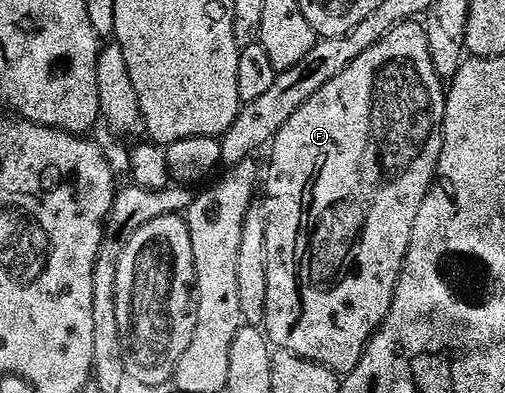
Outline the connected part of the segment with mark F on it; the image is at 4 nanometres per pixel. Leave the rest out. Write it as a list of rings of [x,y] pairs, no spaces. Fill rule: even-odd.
[[[410,20],[403,24],[399,24],[391,32],[387,32],[387,36],[383,36],[383,40],[379,40],[379,44],[367,48],[367,52],[363,52],[363,56],[359,56],[359,60],[351,60],[351,64],[347,64],[347,68],[343,68],[343,72],[339,72],[339,76],[335,76],[335,80],[323,84],[323,88],[319,88],[319,92],[315,92],[315,96],[311,96],[311,100],[307,100],[307,104],[303,104],[303,108],[299,108],[299,112],[295,112],[295,116],[291,116],[291,120],[287,120],[287,124],[283,124],[281,131],[273,138],[271,143],[273,155],[269,158],[269,175],[267,175],[266,178],[264,175],[263,178],[263,194],[266,194],[266,196],[269,197],[266,202],[263,202],[265,223],[267,224],[267,312],[265,313],[265,324],[263,329],[270,343],[272,343],[276,349],[295,352],[307,360],[318,362],[327,368],[331,368],[339,376],[351,373],[359,364],[359,360],[363,356],[363,352],[368,348],[374,332],[383,324],[387,312],[391,312],[395,288],[399,284],[399,276],[401,275],[403,264],[405,263],[407,248],[411,244],[411,228],[415,228],[415,216],[419,216],[419,207],[423,205],[423,200],[427,196],[427,192],[433,186],[433,179],[437,177],[439,156],[443,152],[443,144],[445,143],[446,93],[447,90],[443,85],[443,79],[435,72],[435,64],[433,63],[433,57],[431,56],[429,41],[425,35],[424,25],[422,25],[420,21]]]

